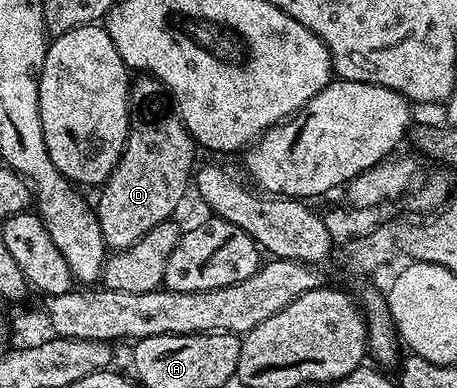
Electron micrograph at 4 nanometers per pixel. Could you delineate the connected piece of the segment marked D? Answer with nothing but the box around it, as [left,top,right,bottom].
[94,76,197,251]

